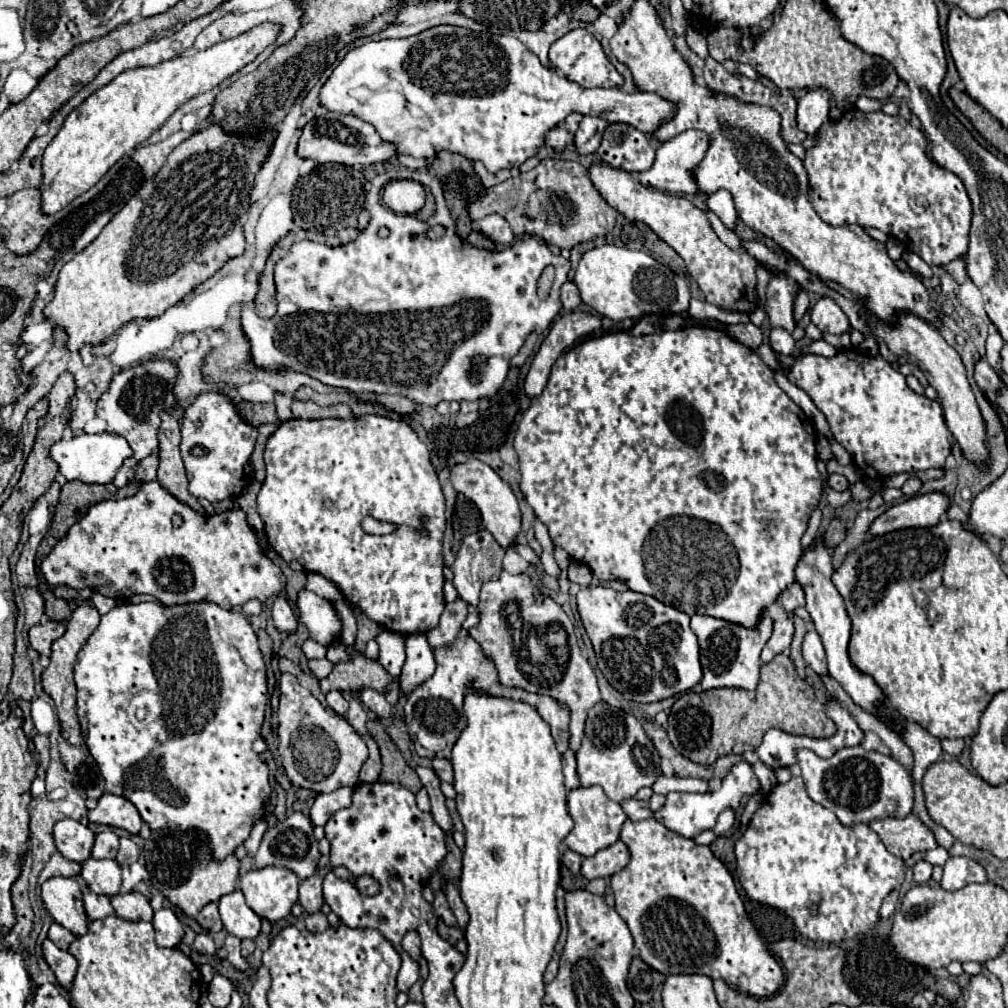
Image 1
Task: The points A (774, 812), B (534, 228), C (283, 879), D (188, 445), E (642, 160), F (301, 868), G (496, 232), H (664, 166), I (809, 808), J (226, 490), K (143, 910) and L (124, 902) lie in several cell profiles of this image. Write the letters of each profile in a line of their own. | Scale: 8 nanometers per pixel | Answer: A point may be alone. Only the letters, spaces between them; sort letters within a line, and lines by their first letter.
A I
B
C
D J
E
F
G
H
K L

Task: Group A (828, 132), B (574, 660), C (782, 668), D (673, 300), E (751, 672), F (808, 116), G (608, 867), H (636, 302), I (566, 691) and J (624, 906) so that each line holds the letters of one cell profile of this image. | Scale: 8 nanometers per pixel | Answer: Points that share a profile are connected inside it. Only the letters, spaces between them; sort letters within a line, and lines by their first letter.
A
B I
C
D H
E
F
G
J

